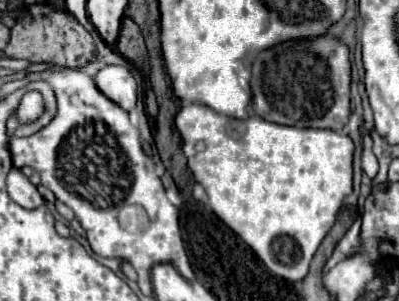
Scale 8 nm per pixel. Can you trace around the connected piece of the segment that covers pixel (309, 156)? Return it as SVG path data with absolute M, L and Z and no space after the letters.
M195 102L179 110L175 124L183 136L187 164L195 180L207 190L211 210L253 248L273 274L291 282L303 280L313 254L335 224L343 200L353 192L353 140L335 130L281 126L257 116L237 120Z

